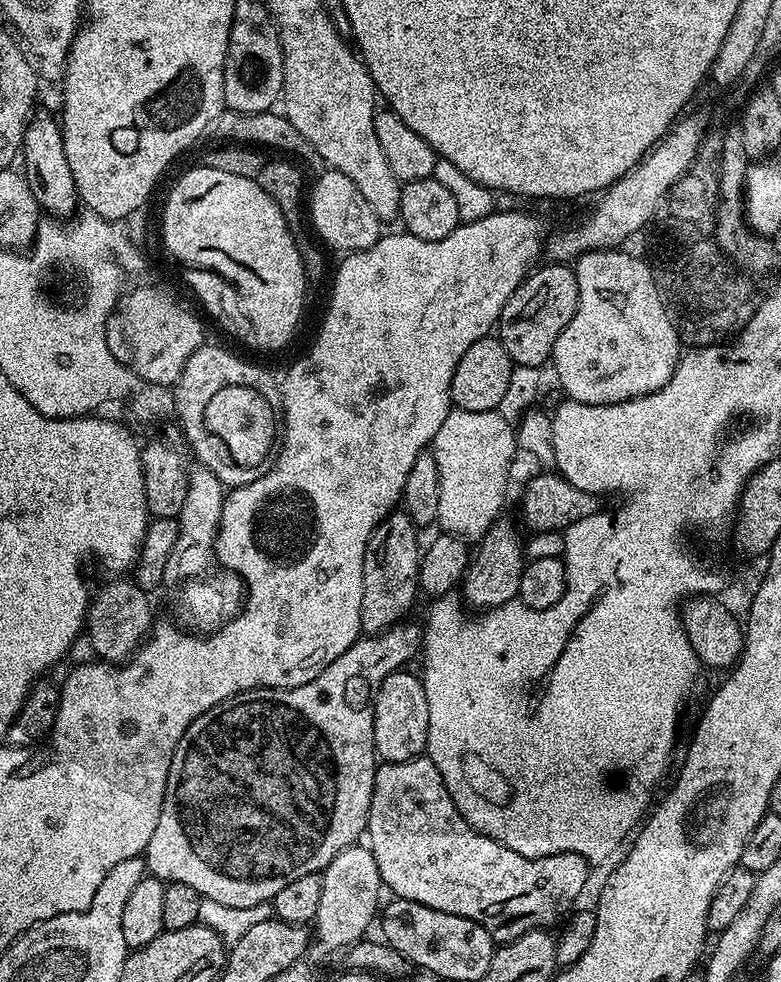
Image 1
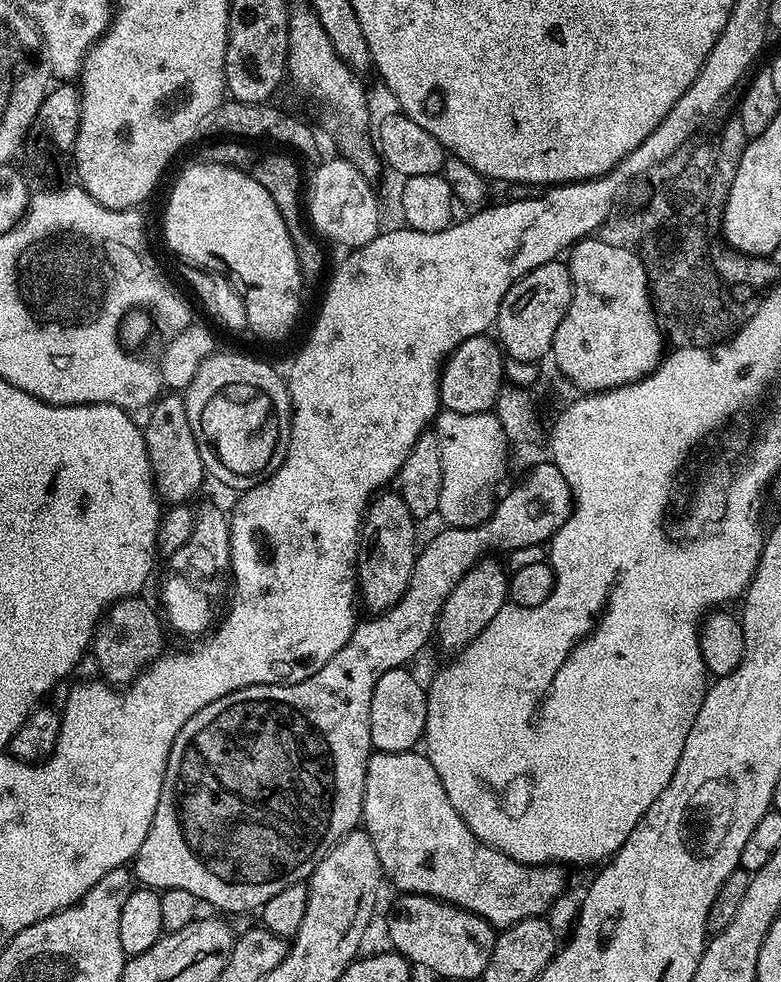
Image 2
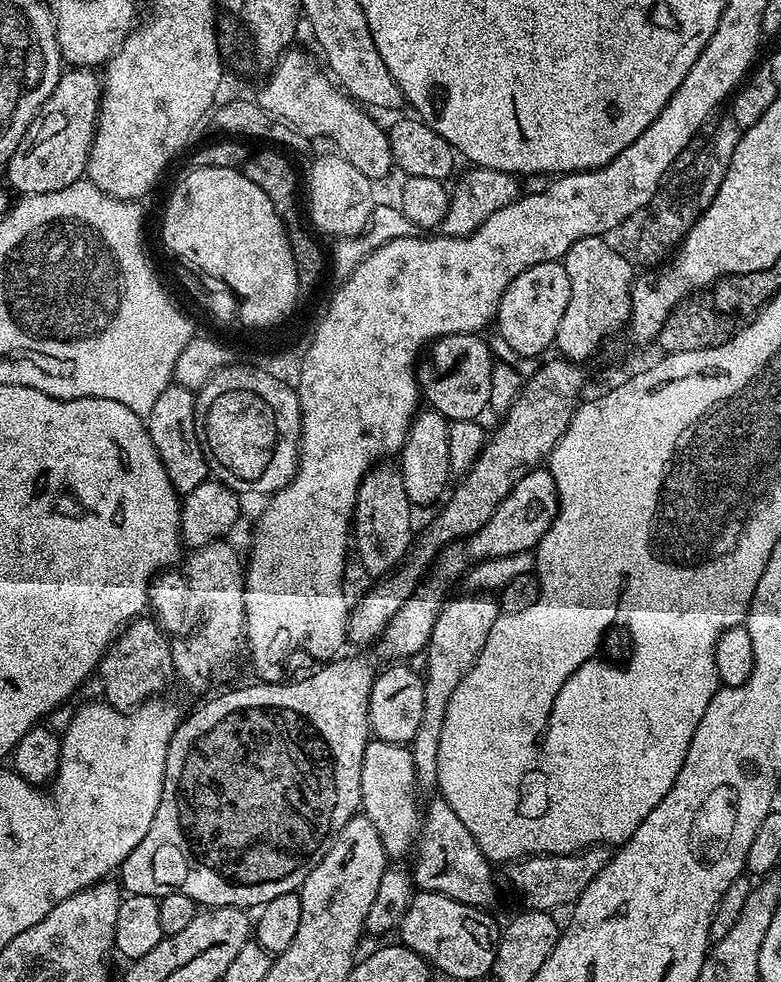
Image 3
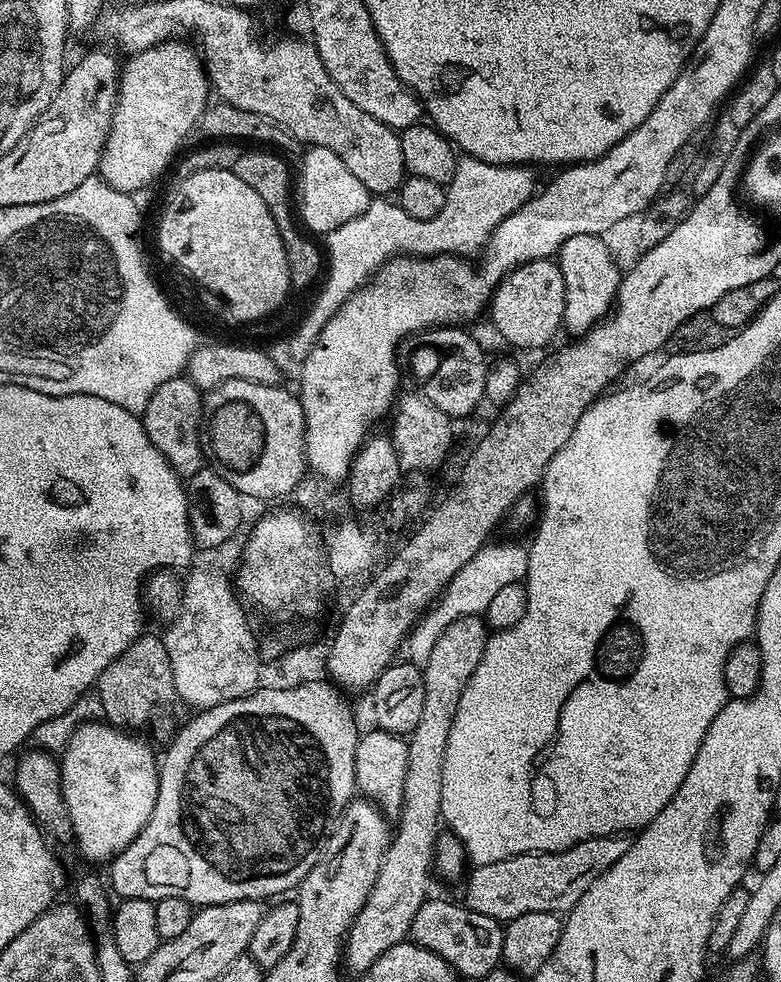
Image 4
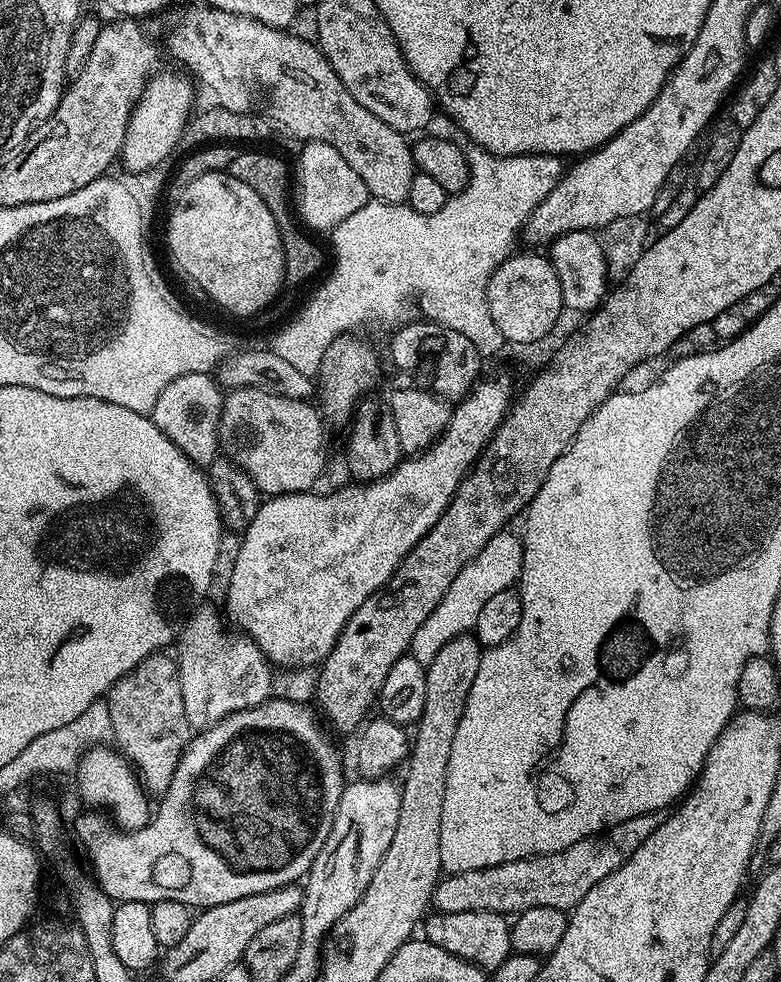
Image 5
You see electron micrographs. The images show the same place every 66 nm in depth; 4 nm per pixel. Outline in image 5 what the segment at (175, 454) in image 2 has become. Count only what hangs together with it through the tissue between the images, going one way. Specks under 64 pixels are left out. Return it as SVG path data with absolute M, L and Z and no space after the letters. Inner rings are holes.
M206 372L182 374L158 394L150 419L186 458L201 466L214 463L221 455L220 446L220 411L224 405L225 393L216 382L215 375Z

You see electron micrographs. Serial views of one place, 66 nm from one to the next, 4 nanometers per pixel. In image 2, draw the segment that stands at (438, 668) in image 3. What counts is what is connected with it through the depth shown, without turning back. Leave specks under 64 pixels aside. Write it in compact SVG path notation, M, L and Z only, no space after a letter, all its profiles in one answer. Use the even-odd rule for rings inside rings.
M485 558L479 560L476 565L469 570L466 578L450 590L450 598L446 598L444 608L441 610L436 621L435 639L440 639L440 644L448 654L459 653L461 648L472 641L486 626L490 626L490 621L494 619L494 614L502 610L505 604L509 603L508 585L510 583L509 573L504 573L504 568L499 564L499 559Z

